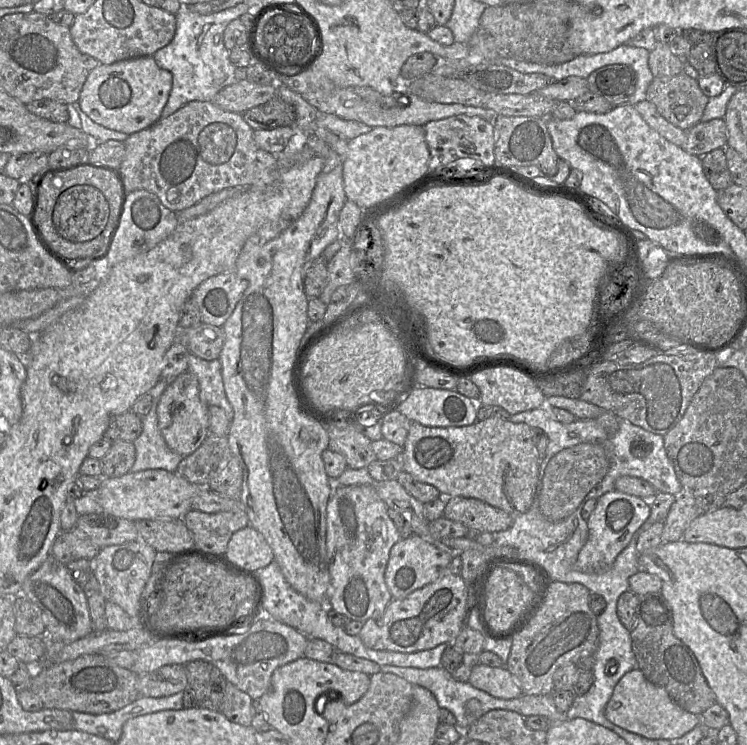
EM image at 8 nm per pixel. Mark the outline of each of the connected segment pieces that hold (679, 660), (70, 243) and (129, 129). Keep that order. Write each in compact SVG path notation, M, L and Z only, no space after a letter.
M661 593L638 595L636 625L630 632L637 668L648 681L663 688L682 709L700 716L717 702L692 651L673 633L673 614Z
M81 164L70 169L65 170L48 170L42 177L39 187L38 187L38 198L37 210L36 210L36 222L39 227L39 232L41 232L41 239L47 248L57 257L62 259L63 262L68 261L78 261L84 258L93 259L90 262L98 260L100 257L107 256L113 235L119 223L119 218L122 212L123 203L126 193L124 191L123 183L120 175L117 171L103 166L94 166L91 164Z
M152 56L109 65L99 64L88 72L78 103L83 112L97 124L131 135L161 119L172 84L171 72L160 68Z

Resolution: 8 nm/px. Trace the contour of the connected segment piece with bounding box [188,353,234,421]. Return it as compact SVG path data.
M189 353L188 368L197 377L201 401L207 406L221 407L231 421L234 412L226 396L220 360L208 361Z

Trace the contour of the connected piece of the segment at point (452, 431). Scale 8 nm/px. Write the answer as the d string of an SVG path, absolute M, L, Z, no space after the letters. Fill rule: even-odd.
M490 417L462 427L429 427L411 422L401 460L405 472L436 487L441 496L479 499L511 515L530 508L538 483L539 457L533 443L533 428L502 417Z

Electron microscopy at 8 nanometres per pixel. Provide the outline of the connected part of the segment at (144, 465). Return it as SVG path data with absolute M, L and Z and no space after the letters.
M160 379L150 390L152 404L149 412L143 416L141 434L133 441L136 458L132 472L147 469L163 469L176 472L182 456L172 451L166 444L158 427L157 407L159 400L169 383Z

